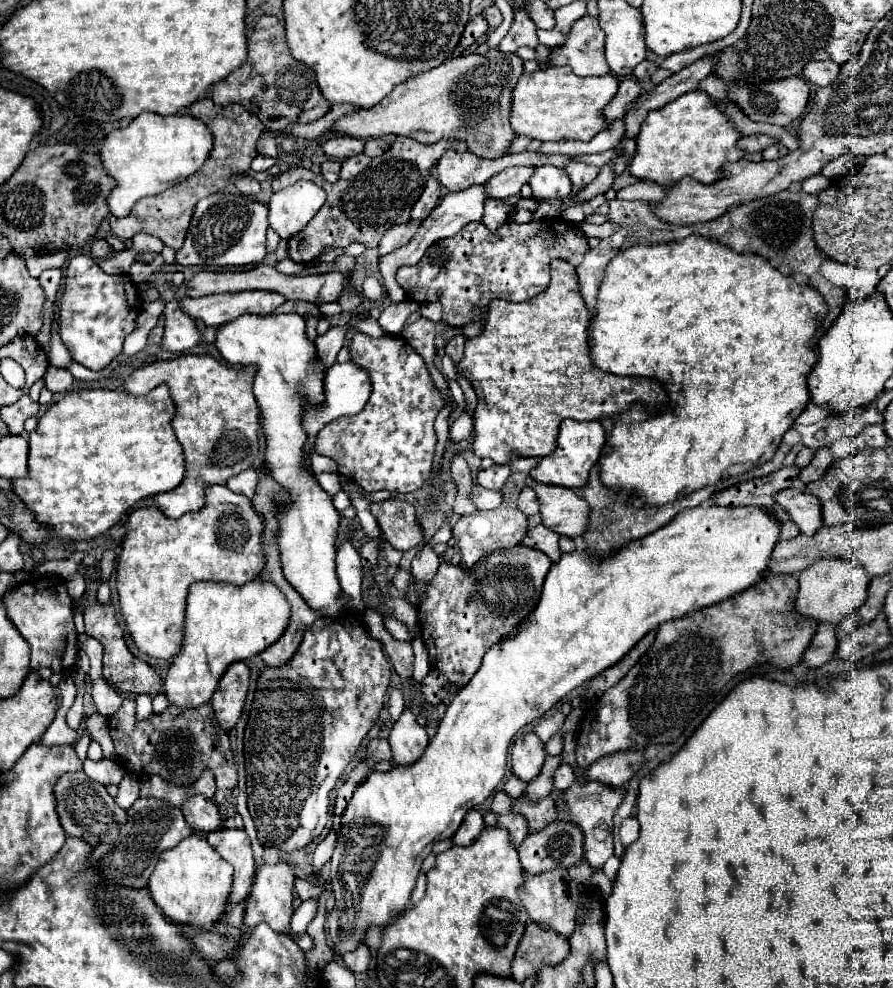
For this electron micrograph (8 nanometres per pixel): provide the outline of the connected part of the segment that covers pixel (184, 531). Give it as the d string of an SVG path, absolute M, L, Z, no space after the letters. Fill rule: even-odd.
M223 485L207 487L207 505L201 511L185 513L179 519L167 519L155 505L135 509L127 519L127 535L117 559L117 591L121 613L131 639L141 653L157 659L173 659L181 651L185 631L185 605L189 585L195 581L227 581L243 585L259 577L265 567L263 517L255 511L251 499L233 493Z

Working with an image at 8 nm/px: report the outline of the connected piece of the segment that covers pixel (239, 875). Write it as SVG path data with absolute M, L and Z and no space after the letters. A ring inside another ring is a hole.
M219 829L207 835L207 841L215 847L215 851L235 867L233 891L229 903L241 903L247 899L253 887L255 861L251 853L251 843L245 829Z

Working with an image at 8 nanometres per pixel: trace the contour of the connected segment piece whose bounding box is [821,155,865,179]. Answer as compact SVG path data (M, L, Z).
M843 155L843 157L833 159L831 163L827 163L821 173L823 173L825 177L829 177L829 179L841 177L841 175L845 175L855 163L863 163L863 161L865 161L865 157L861 157L861 155Z

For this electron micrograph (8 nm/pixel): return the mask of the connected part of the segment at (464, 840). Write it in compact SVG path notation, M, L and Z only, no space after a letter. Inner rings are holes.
M471 809L471 811L467 813L465 821L461 823L459 831L453 835L453 843L455 843L455 845L471 845L471 843L481 835L483 825L485 825L483 815L477 813L475 809ZM477 823L479 823L479 829L477 829Z

